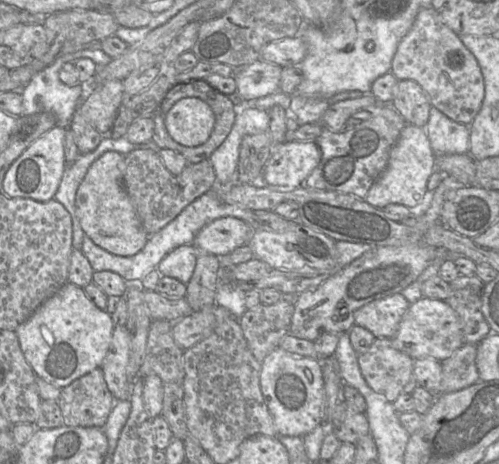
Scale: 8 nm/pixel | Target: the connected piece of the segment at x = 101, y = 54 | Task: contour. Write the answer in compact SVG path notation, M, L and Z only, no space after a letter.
M100 47L83 49L74 53L59 55L53 63L36 73L31 80L21 89L22 93L22 112L21 115L31 115L39 112L54 113L57 118L56 126L69 128L76 108L91 93L94 85L90 83L79 83L76 85L66 85L59 78L59 71L65 63L75 63L80 58L90 58L99 67L110 63L112 58L107 55Z

